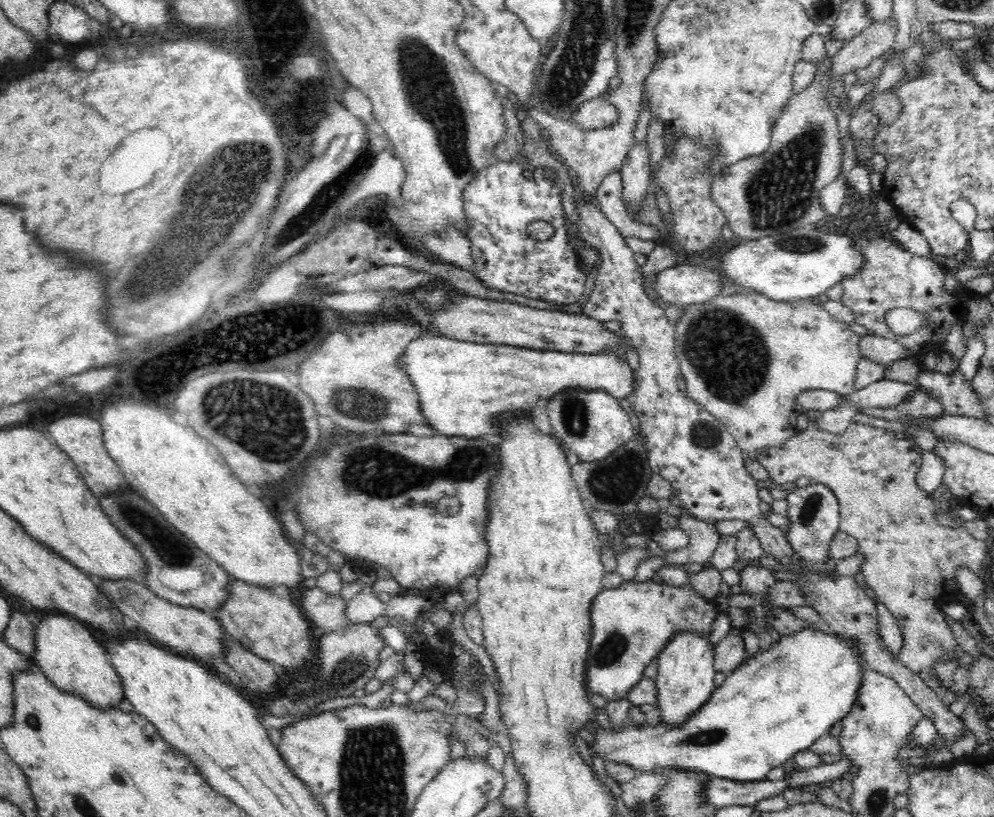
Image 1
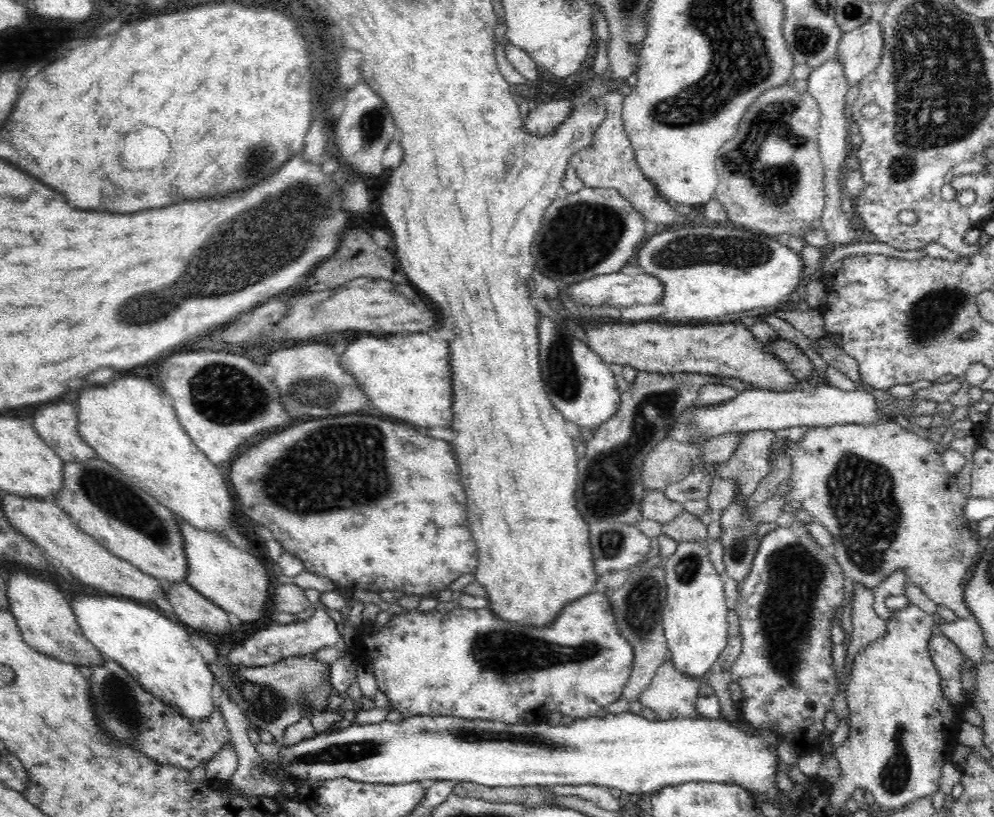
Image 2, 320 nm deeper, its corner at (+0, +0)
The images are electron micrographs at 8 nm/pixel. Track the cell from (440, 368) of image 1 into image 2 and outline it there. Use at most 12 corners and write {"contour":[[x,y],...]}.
{"contour":[[364,336],[340,354],[382,414],[452,426],[449,342]]}

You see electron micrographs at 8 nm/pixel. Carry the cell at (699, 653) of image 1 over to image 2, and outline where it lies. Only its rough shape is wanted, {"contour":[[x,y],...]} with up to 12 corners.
{"contour":[[707,540],[662,564],[672,663],[708,674],[728,640],[723,574]]}

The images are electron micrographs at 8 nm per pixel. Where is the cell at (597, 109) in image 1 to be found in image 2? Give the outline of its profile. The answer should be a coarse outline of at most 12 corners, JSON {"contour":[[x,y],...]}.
{"contour":[[560,99],[531,108],[523,118],[530,134],[546,136],[574,106]]}

